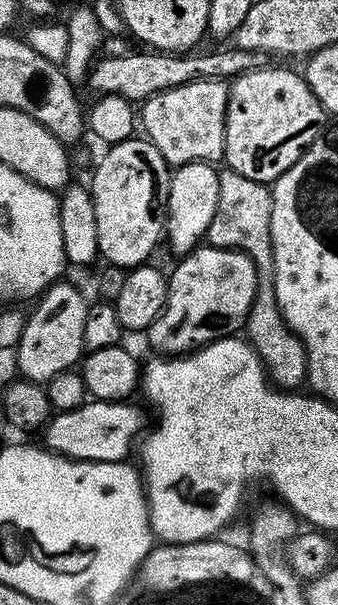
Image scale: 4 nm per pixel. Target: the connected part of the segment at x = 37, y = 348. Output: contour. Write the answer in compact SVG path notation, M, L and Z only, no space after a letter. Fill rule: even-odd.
M57 281L39 295L32 315L29 313L24 319L16 368L29 382L46 384L51 378L58 376L58 372L73 369L85 353L86 312L90 302L64 281Z

